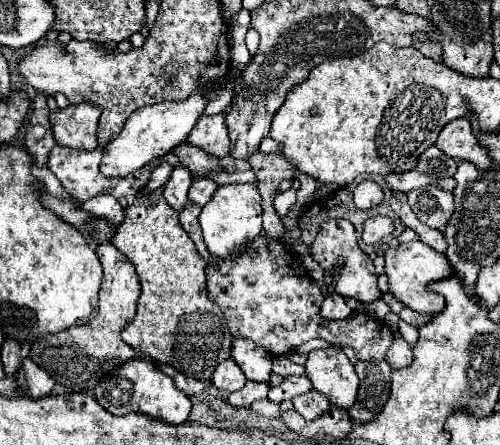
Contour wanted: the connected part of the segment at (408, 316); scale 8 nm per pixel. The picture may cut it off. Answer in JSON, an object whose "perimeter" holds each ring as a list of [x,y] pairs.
{"perimeter":[[[403,307],[403,311],[399,313],[399,317],[401,317],[405,323],[413,325],[413,327],[423,327],[423,325],[431,319],[431,315],[427,315],[427,313],[417,313],[417,311],[409,309],[409,307]]]}

